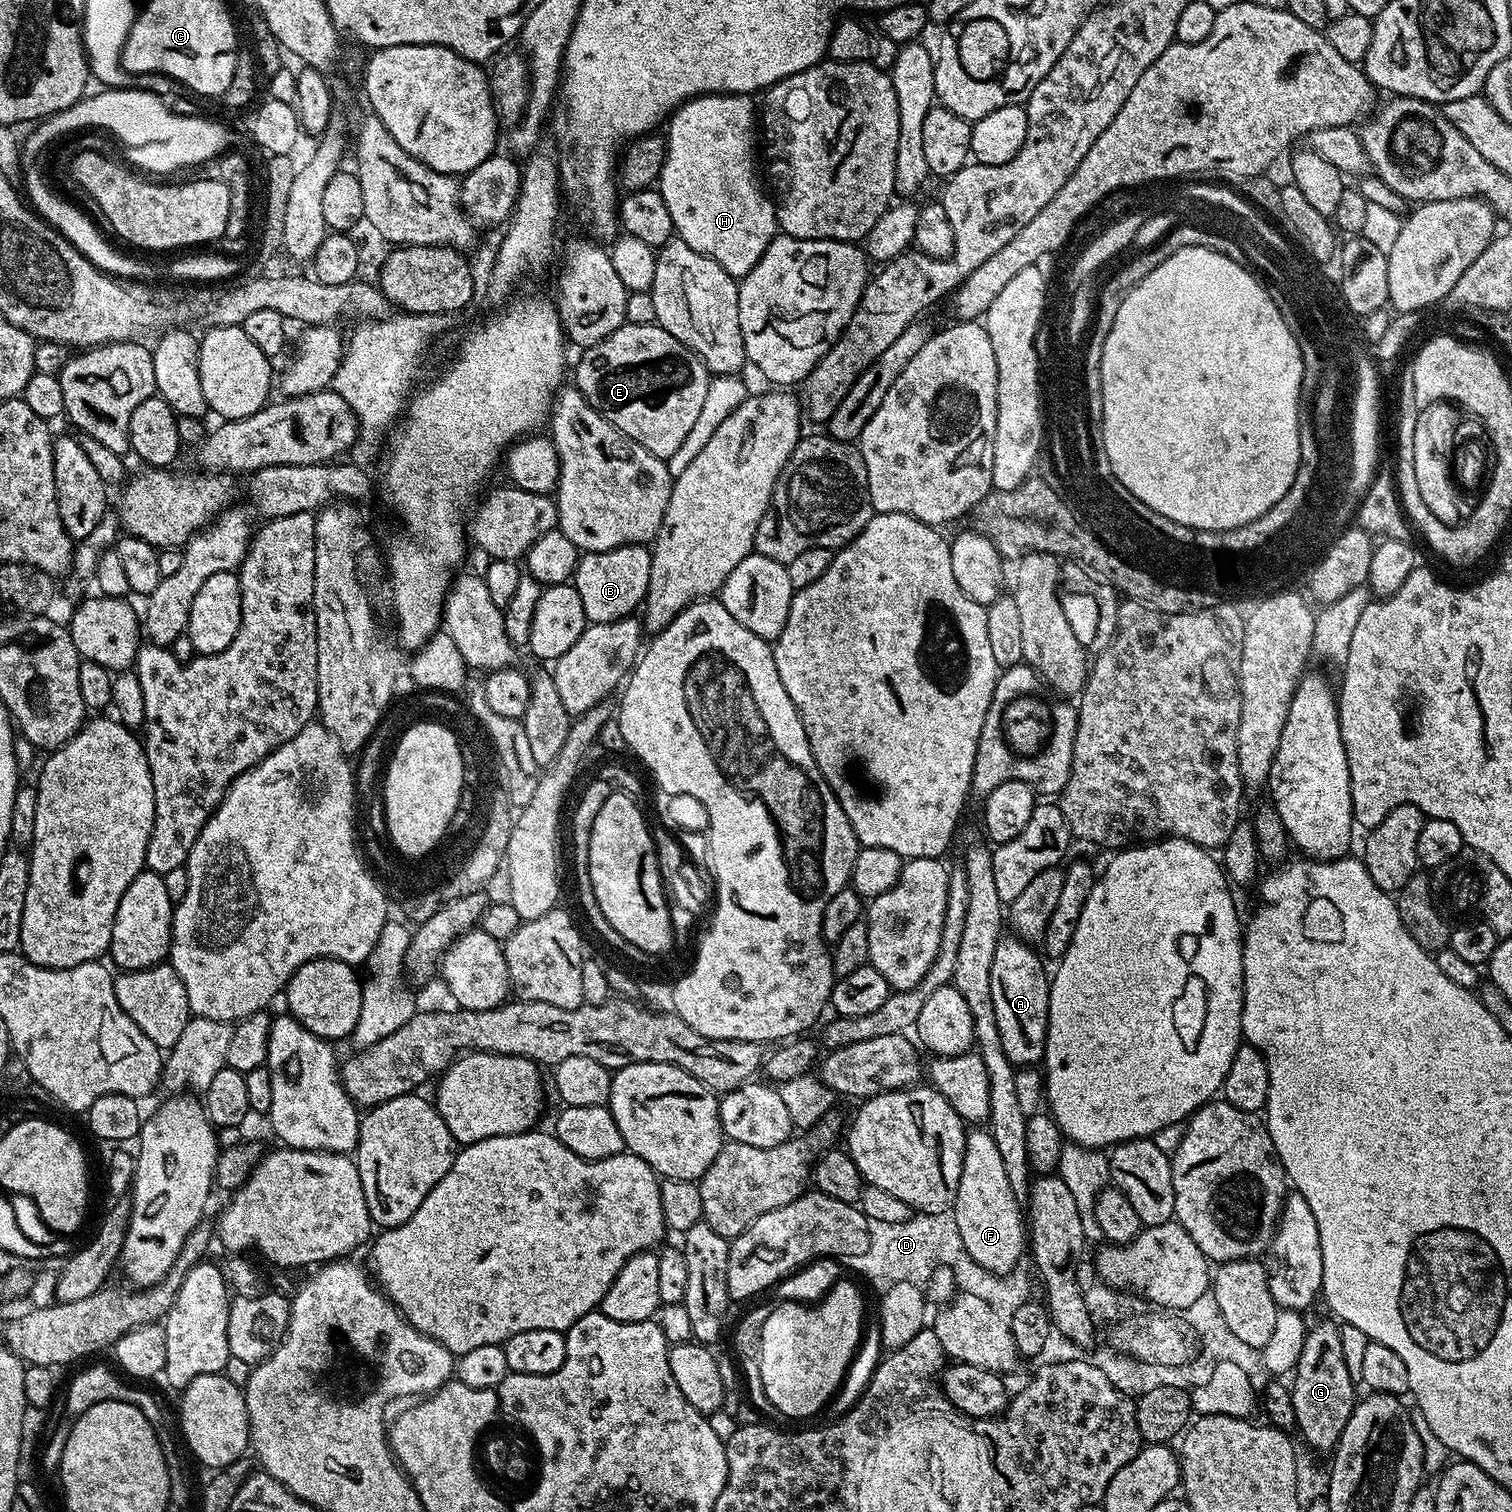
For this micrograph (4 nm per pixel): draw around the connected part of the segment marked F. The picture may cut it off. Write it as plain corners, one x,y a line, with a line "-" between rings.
980,1130
969,1131
964,1137
964,1165
954,1205
954,1227
960,1235
959,1247
974,1263
986,1272
1007,1274
1021,1263
1020,1255
1025,1255
1026,1218
1010,1190
1002,1154
994,1146
992,1133
976,1131

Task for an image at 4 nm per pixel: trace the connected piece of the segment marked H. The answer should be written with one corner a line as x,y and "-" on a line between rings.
725,94
693,98
688,103
680,105
672,113
666,124
666,129
668,128
668,149
664,152
664,165
660,168
660,185
658,185
659,194
666,202
666,210
670,210
675,235
684,240
686,246
698,250
698,254
718,262
718,266
722,266
722,270
726,270
726,274
737,278
744,277
756,265
756,259
763,254
766,246
770,246
770,242
778,234
776,205
769,197
768,200
764,197
764,192
760,189
760,180
756,177
756,160
752,157
752,147
755,144
757,147
758,144
758,112
755,107
752,109
752,100
751,95
729,96

